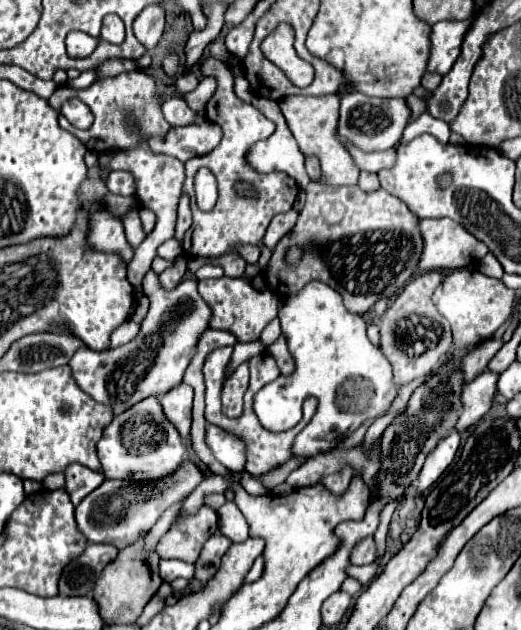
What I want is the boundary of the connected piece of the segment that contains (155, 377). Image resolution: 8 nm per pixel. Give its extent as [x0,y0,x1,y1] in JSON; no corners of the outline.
[69,270,211,416]

